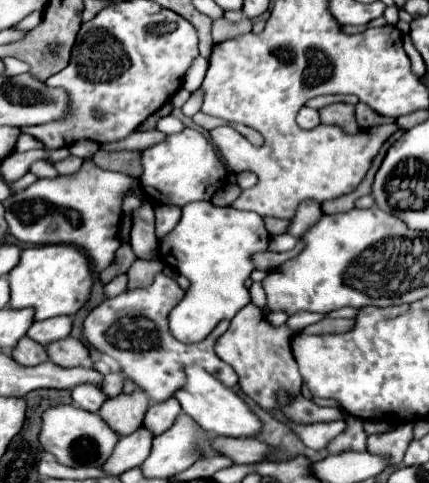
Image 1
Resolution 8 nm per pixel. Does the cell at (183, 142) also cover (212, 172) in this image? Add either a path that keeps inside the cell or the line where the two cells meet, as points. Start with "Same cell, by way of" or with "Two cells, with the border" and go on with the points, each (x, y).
Same cell, by way of (196, 159)

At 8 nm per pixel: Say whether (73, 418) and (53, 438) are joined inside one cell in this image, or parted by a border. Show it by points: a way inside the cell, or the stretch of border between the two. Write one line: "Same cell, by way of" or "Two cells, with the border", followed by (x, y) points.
Same cell, by way of (61, 426)

